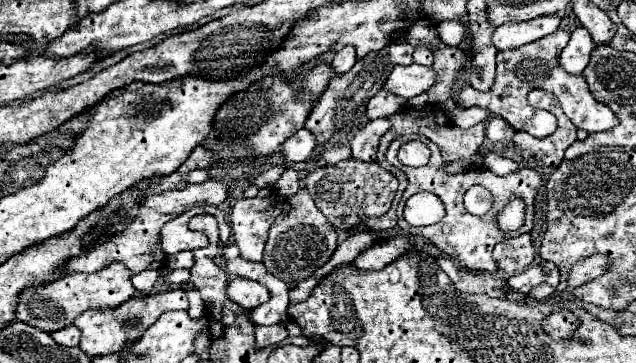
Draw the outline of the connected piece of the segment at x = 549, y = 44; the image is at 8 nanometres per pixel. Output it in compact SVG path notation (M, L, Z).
M558 29L552 35L546 35L544 39L528 43L528 45L524 45L520 49L498 51L498 55L496 55L498 73L496 73L494 87L488 93L466 93L466 89L460 89L458 97L456 97L456 105L460 109L468 109L472 105L488 107L496 115L504 117L516 131L524 131L524 133L528 133L532 137L546 137L546 135L554 133L554 115L548 113L548 111L532 109L528 105L528 101L526 101L528 91L546 89L546 91L550 91L550 93L554 93L559 97L564 113L568 115L568 119L576 125L577 129L584 129L588 133L612 129L616 123L620 123L618 115L614 115L614 111L610 107L606 107L604 103L598 103L590 95L588 85L586 85L584 79L574 79L558 63L558 55L566 47L568 39L570 39L570 33L566 29Z

